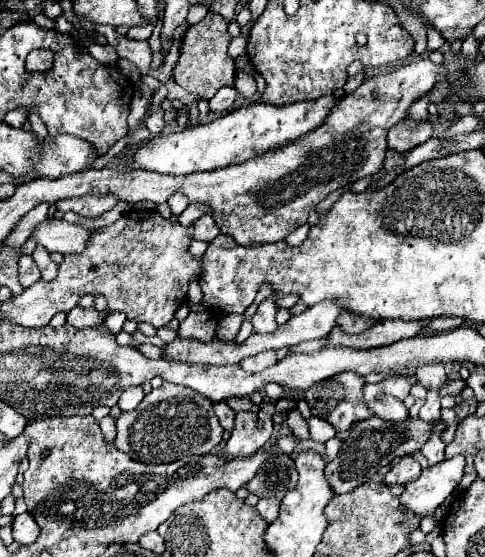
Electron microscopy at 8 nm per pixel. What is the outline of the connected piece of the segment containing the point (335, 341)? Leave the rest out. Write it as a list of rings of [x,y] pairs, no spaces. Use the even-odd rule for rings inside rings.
[[[428,319],[422,321],[378,321],[374,327],[360,335],[346,335],[342,329],[334,329],[332,335],[328,337],[326,347],[352,347],[352,349],[372,349],[372,347],[382,347],[382,345],[392,345],[400,339],[414,337],[422,333],[426,327],[422,323],[430,323]]]

